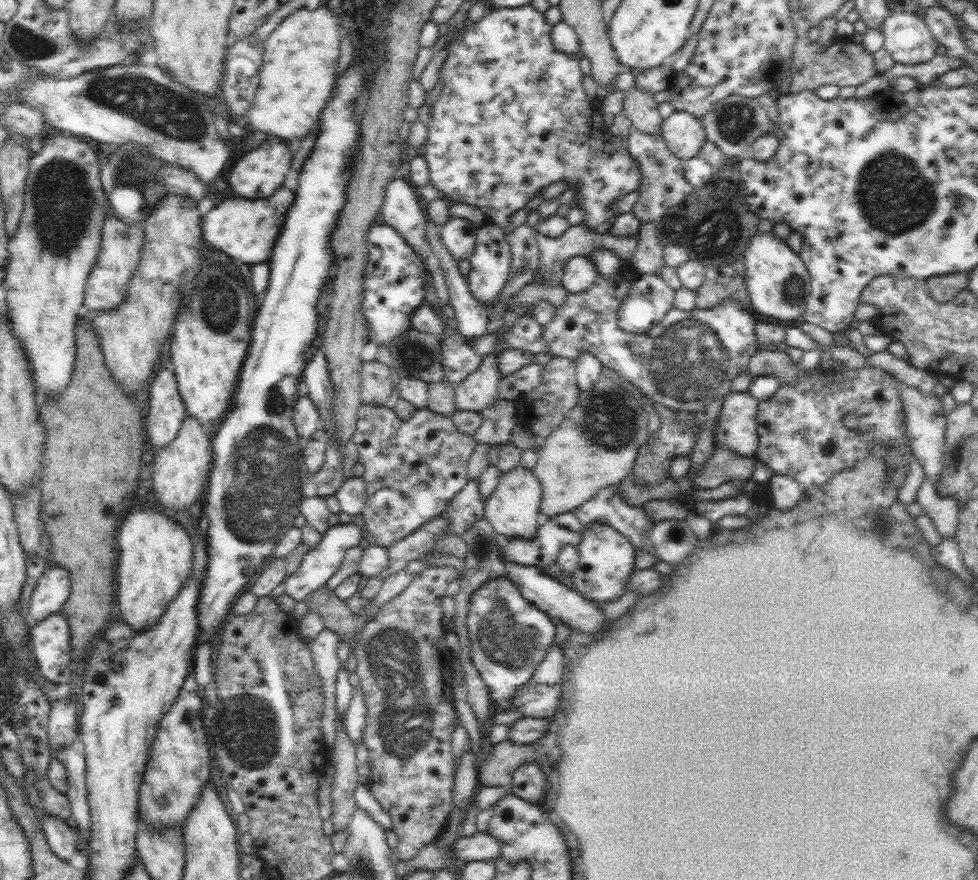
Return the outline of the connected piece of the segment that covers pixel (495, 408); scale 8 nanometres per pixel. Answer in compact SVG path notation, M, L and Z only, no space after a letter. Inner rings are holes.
M499 399L493 406L484 408L479 412L482 416L482 424L476 430L476 442L488 442L488 444L503 445L511 442L511 432L520 421L514 401ZM484 430L484 440L480 440L480 432Z

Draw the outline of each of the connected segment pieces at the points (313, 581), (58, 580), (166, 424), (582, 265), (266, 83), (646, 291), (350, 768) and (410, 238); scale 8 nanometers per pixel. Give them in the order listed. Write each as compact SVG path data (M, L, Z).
M354 520L338 525L332 525L322 536L322 540L311 548L302 559L295 573L288 574L284 580L285 594L296 601L312 601L319 588L326 586L328 580L339 569L347 550L358 545L364 536L365 530L356 524Z
M54 563L46 574L42 573L33 590L29 614L38 622L59 613L70 592L70 573L66 574L66 568Z
M158 367L150 386L150 414L144 418L147 440L154 447L166 447L176 439L187 416L186 404L178 391L175 373Z
M578 255L567 260L563 272L562 286L568 292L578 293L590 290L599 271L592 258Z
M302 7L288 15L263 44L260 86L244 122L249 130L259 130L269 137L288 141L302 140L313 131L334 90L340 42L338 20L328 8L310 11Z
M639 274L618 310L618 326L631 334L642 334L674 309L675 290L660 275Z
M340 717L336 719L338 733L336 733L336 745L334 754L334 783L332 785L332 815L334 833L346 830L351 815L355 812L356 799L354 792L358 786L358 767L356 767L356 745L350 739L348 731Z
M398 174L386 187L380 214L385 224L394 227L420 255L420 259L426 262L432 248L426 240L428 220L420 208L419 199L417 188L410 180Z

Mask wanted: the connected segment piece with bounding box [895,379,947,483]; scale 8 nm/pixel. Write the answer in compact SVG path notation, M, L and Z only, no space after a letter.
M895 379L895 382L899 389L899 398L904 404L908 444L910 444L913 450L914 457L922 465L926 477L935 483L942 471L945 430L947 426L947 414L945 414L941 398L938 398L934 392L924 395L918 388L909 386L897 379Z

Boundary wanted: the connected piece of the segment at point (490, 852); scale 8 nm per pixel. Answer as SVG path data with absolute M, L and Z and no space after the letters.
M476 832L451 843L454 857L467 863L479 860L496 860L501 855L498 842L487 832Z

